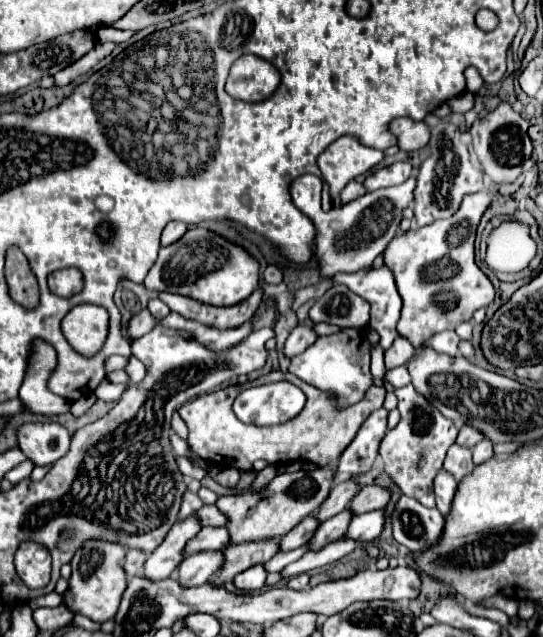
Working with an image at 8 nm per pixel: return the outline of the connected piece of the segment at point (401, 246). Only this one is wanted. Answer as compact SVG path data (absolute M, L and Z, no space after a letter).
M484 190L470 194L462 200L460 210L452 218L408 230L388 244L384 266L394 274L402 298L398 334L410 340L414 348L436 332L454 330L460 322L470 320L478 308L488 306L494 300L492 282L474 262L474 236L488 204L490 196Z

